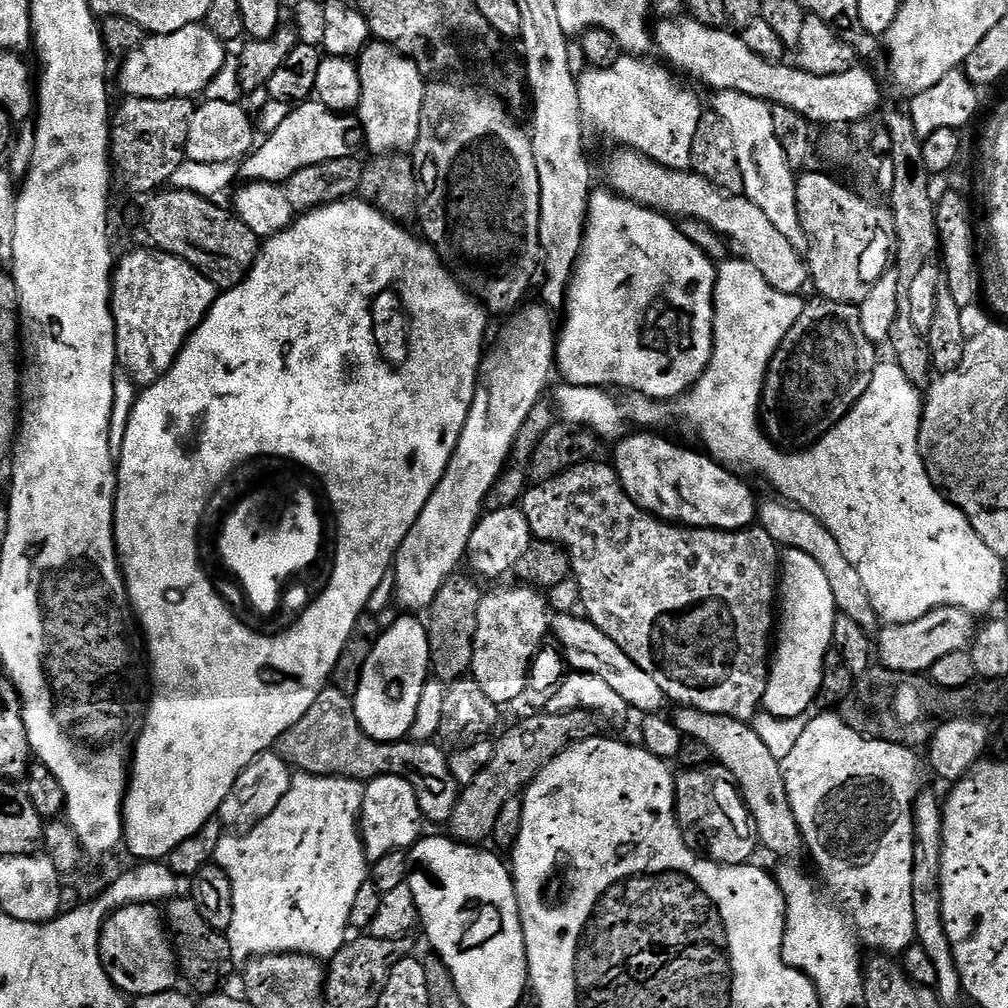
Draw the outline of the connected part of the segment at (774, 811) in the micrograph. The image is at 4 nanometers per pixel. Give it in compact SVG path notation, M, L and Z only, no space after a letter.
M683 706L675 709L674 723L685 737L710 746L713 761L740 789L740 797L748 806L748 814L752 818L757 841L768 852L781 856L788 862L796 851L801 851L804 839L798 830L798 822L794 818L794 810L790 810L790 798L786 794L784 769L781 761L770 754L769 747L755 733L753 725L743 720L735 720L729 716L706 714L696 708Z

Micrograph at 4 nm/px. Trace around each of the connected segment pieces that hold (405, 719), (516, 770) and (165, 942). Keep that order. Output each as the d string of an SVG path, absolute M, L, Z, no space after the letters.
M412 614L400 615L404 616L381 631L354 693L356 717L362 730L383 744L399 742L411 733L424 683L430 679L432 655L425 621Z
M541 710L525 720L520 720L501 740L495 741L494 758L482 769L482 774L474 778L474 782L463 785L460 797L454 806L452 816L446 822L451 839L461 844L480 846L492 840L494 822L498 822L498 813L506 802L517 799L532 783L533 778L541 772L558 754L562 754L570 746L588 740L597 735L597 717L584 710L569 712L549 712Z
M128 904L115 909L100 931L100 957L104 973L132 998L169 991L178 980L176 949L172 947L161 909L155 904Z

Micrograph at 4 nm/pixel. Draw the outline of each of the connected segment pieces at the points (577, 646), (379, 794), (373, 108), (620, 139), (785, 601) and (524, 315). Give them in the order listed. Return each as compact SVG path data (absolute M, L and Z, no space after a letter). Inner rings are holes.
M569 614L553 615L550 620L550 632L555 643L562 649L569 669L603 678L627 702L629 709L636 711L637 708L640 714L660 714L665 711L666 697L662 686L658 686L658 682L654 682L654 678L650 678L650 674L646 674L646 670L642 670L642 666L634 663L624 653L622 646L618 646L618 642L614 642L609 636L602 634L602 630L598 630L598 626L591 624L588 619L572 617Z
M379 776L364 784L364 801L360 818L360 841L364 843L364 853L369 861L386 858L386 854L411 850L422 839L425 821L420 814L418 798L401 776Z
M369 42L358 57L362 98L358 119L364 128L366 148L372 154L408 154L420 143L426 79L421 65L404 56L393 44Z
M624 54L614 66L581 71L576 81L580 111L591 127L593 124L605 132L616 146L641 152L667 168L688 170L692 167L694 134L702 107L699 98L664 68L651 64L648 58Z
M784 548L778 577L778 635L770 660L763 711L780 719L796 719L805 715L812 703L817 703L824 659L834 648L832 635L837 615L834 594L822 566L802 550Z
M542 302L525 303L523 306L515 309L507 317L508 320L500 328L500 333L496 336L496 345L489 347L480 364L480 371L476 382L476 393L474 394L474 402L470 406L470 414L466 418L466 426L462 430L462 434L458 438L458 446L454 450L454 454L450 458L450 462L446 466L446 470L442 474L442 482L438 482L438 486L434 490L434 494L430 494L430 498L426 502L426 506L422 506L422 514L418 514L418 518L414 522L414 526L406 534L406 538L400 544L399 550L396 551L396 558L394 561L394 571L396 574L396 594L394 597L397 605L401 604L401 609L407 610L412 614L420 614L425 610L431 608L434 598L438 598L438 590L442 590L442 582L446 582L446 578L453 575L457 571L456 568L468 555L468 543L470 542L470 534L474 530L474 526L479 522L482 513L486 508L486 501L490 490L494 486L494 482L499 478L501 472L504 470L505 464L508 463L513 451L512 447L518 438L518 432L522 430L522 426L526 422L526 418L533 415L537 411L536 403L540 400L540 395L544 392L544 387L548 384L548 379L551 378L552 372L554 376L554 361L556 359L556 345L558 343L558 324L552 321L554 316L553 309L547 308Z

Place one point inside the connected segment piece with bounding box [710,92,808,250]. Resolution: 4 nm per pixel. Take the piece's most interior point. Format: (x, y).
(768, 181)

